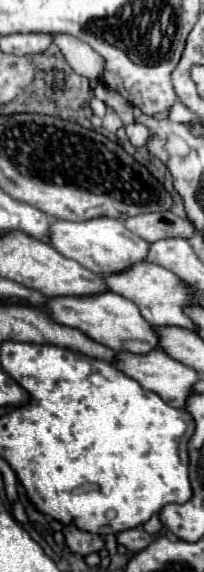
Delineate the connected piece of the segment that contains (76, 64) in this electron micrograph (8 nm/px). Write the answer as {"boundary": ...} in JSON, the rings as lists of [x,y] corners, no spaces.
{"boundary":[[[65,33],[53,35],[53,41],[55,41],[55,45],[63,53],[65,61],[69,63],[69,67],[75,73],[79,73],[79,75],[83,75],[91,81],[101,81],[103,79],[105,59],[95,49],[91,49],[81,39],[77,39],[73,35],[65,35]]]}

